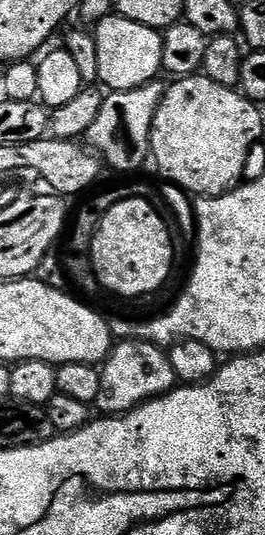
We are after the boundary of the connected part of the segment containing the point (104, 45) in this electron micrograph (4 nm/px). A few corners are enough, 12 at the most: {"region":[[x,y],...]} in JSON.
{"region":[[119,16],[95,23],[109,91],[157,81],[163,33]]}

